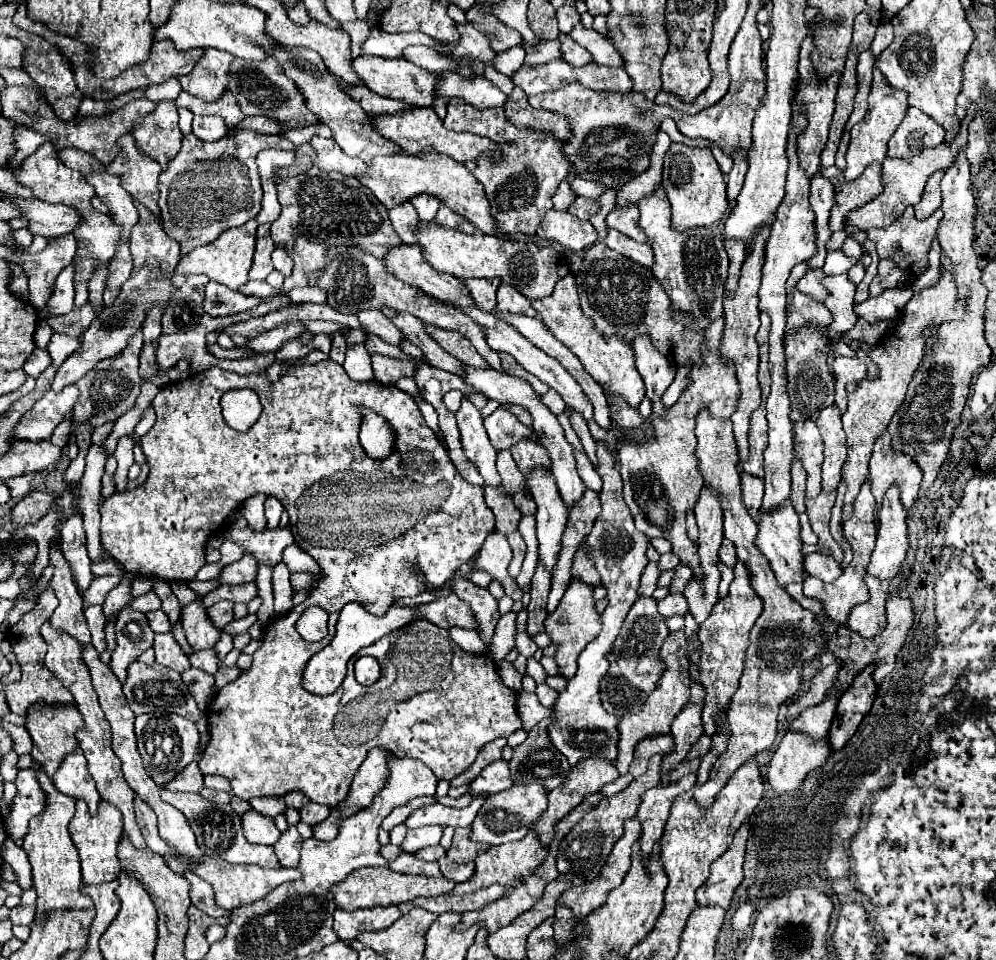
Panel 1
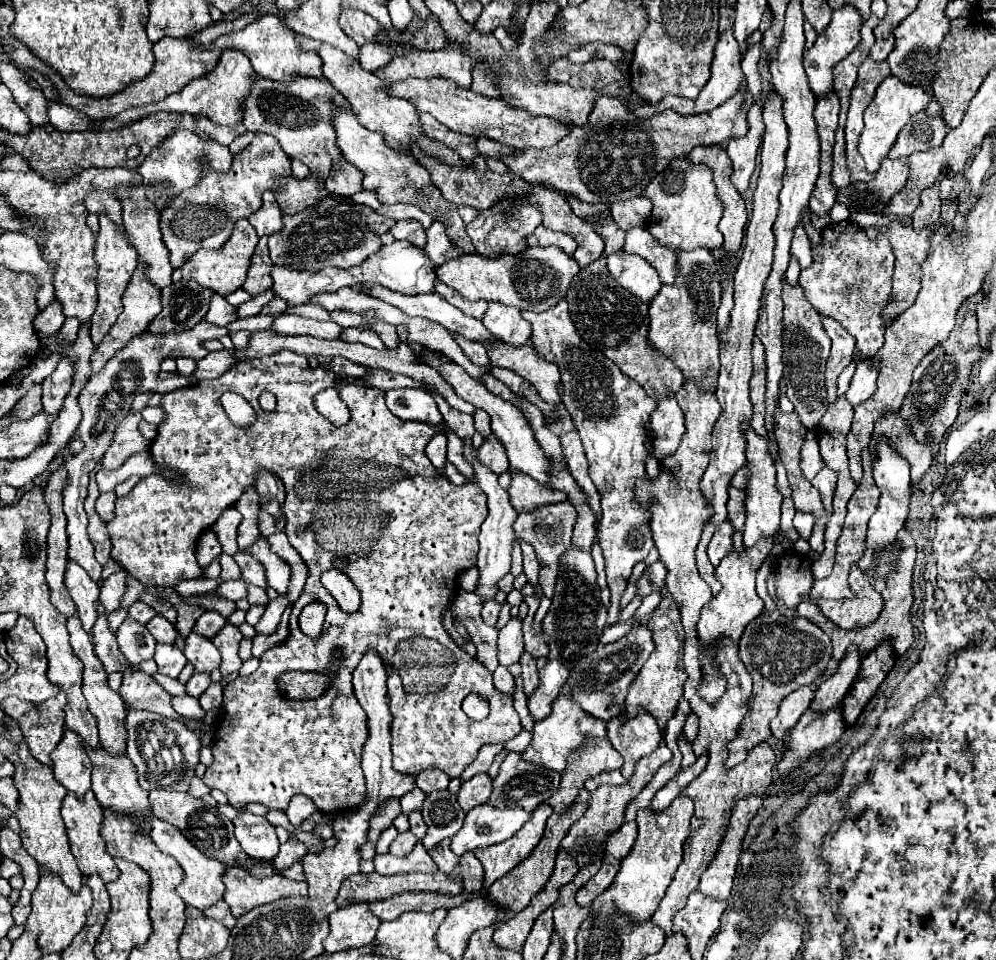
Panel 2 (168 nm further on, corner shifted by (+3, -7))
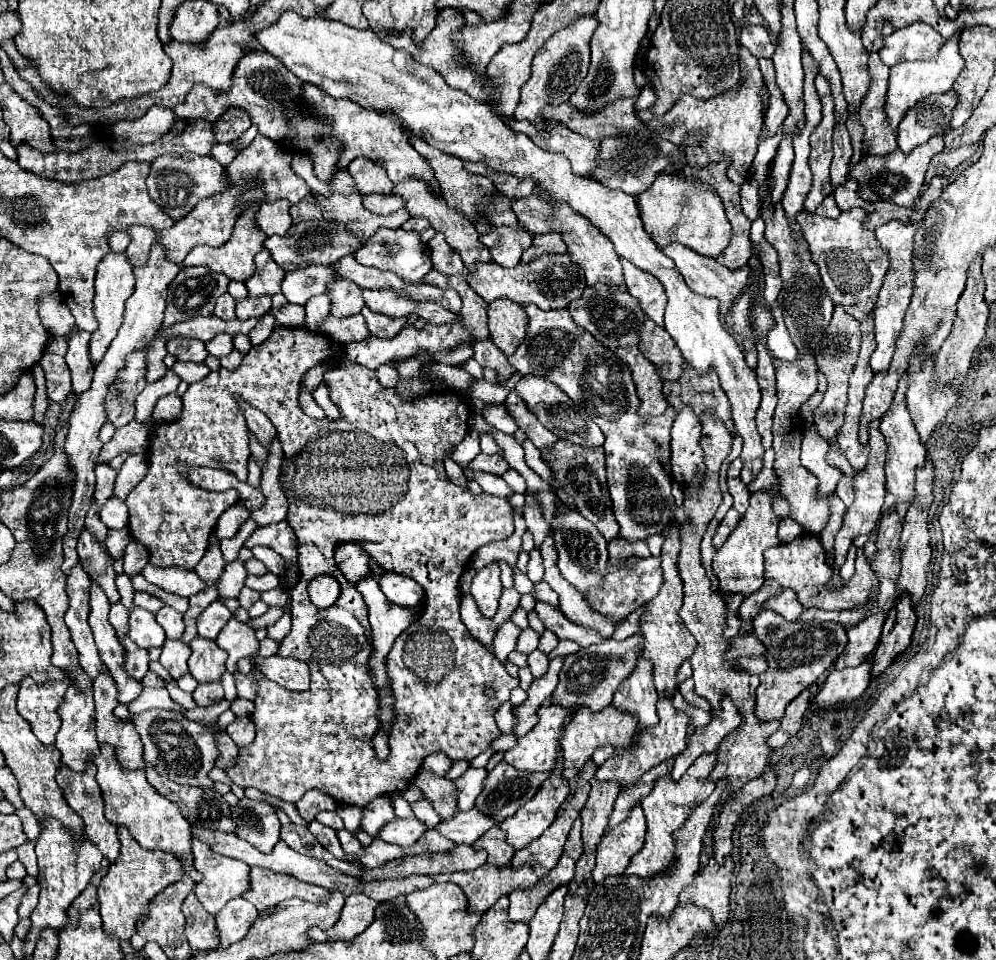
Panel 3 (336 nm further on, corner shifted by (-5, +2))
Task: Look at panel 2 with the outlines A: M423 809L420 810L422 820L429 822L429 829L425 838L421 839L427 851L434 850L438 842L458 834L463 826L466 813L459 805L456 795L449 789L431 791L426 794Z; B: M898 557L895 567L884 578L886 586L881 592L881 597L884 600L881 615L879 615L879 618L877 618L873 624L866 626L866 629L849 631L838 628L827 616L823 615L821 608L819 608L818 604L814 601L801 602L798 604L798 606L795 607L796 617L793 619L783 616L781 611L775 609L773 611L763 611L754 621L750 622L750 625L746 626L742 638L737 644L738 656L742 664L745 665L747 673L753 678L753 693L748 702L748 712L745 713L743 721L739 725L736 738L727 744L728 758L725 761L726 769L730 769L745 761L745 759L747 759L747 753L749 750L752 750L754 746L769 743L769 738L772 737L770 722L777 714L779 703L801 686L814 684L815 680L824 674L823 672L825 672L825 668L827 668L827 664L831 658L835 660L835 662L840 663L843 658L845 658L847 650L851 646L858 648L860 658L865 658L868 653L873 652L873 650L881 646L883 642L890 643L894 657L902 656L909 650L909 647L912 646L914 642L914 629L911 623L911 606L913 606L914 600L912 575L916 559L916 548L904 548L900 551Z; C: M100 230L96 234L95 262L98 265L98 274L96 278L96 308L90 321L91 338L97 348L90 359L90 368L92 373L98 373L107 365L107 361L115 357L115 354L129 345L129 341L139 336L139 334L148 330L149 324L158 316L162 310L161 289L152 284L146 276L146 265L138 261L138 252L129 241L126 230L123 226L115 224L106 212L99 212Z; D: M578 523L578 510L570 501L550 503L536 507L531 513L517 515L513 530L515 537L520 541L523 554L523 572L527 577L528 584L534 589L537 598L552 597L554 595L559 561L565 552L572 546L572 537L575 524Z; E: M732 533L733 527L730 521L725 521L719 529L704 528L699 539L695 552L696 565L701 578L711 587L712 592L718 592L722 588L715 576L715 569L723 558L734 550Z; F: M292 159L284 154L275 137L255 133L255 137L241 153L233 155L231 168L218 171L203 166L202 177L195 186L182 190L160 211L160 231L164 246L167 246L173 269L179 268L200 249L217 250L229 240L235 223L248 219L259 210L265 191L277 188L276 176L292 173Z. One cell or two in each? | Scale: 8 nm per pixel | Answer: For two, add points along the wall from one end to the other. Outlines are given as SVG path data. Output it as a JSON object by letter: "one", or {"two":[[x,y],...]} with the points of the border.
{"A":"one","B":{"two":[[796,617],[804,616],[809,618],[827,634],[831,643],[832,657]]},"C":{"two":[[138,261],[122,293],[120,302],[122,309],[98,345]]},"D":{"two":[[519,540],[521,538],[526,541],[534,550],[539,565],[538,583],[544,594]]},"E":{"two":[[713,530],[708,541],[706,554],[715,567]]},"F":"one"}

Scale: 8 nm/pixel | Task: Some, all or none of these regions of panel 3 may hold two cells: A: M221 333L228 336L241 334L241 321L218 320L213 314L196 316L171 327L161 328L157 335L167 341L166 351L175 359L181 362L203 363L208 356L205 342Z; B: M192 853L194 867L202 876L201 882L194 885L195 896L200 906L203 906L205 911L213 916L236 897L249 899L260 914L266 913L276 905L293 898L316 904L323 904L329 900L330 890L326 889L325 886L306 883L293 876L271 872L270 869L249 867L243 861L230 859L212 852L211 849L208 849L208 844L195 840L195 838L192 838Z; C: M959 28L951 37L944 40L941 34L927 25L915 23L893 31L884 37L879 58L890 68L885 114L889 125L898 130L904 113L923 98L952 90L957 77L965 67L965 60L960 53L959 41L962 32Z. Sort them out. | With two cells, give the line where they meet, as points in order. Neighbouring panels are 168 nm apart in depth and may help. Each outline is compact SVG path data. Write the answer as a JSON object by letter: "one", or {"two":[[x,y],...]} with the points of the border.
{"A":{"two":[[167,341],[175,335],[181,335],[198,338],[204,342]]},"B":{"two":[[252,868],[249,871],[250,888],[245,896]]},"C":{"two":[[944,40],[933,56],[902,59],[890,68]]}}

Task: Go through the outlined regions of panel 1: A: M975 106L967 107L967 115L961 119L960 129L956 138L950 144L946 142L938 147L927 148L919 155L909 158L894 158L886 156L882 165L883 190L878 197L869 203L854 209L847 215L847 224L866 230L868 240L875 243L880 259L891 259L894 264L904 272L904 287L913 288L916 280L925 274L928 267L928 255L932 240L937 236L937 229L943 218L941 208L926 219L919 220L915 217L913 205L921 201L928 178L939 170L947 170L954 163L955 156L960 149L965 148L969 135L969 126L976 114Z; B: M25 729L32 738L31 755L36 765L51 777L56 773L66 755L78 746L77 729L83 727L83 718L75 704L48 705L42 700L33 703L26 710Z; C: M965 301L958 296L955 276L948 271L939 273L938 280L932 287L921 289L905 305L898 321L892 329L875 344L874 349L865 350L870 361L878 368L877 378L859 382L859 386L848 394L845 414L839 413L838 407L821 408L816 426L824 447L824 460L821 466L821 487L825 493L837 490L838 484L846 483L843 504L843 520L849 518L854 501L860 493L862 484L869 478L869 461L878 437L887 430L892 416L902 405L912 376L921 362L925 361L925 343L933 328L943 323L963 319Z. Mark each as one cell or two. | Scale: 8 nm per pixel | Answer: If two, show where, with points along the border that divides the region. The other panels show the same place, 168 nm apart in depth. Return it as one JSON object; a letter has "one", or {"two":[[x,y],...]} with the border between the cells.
{"A":{"two":[[912,206],[909,205],[892,222],[885,226],[869,227],[866,230]]},"B":"one","C":{"two":[[841,414],[846,445],[846,458],[840,476],[842,480]]}}

